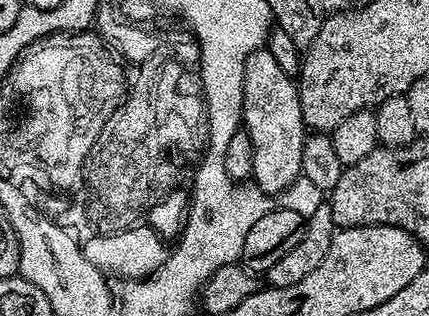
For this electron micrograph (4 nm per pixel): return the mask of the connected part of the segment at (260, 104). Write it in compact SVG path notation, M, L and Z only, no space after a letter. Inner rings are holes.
M266 46L249 53L249 61L245 61L241 123L253 145L253 183L263 190L260 192L264 196L278 196L291 187L295 179L300 178L305 124L296 80L287 75L281 65L277 65L273 53L269 53Z

